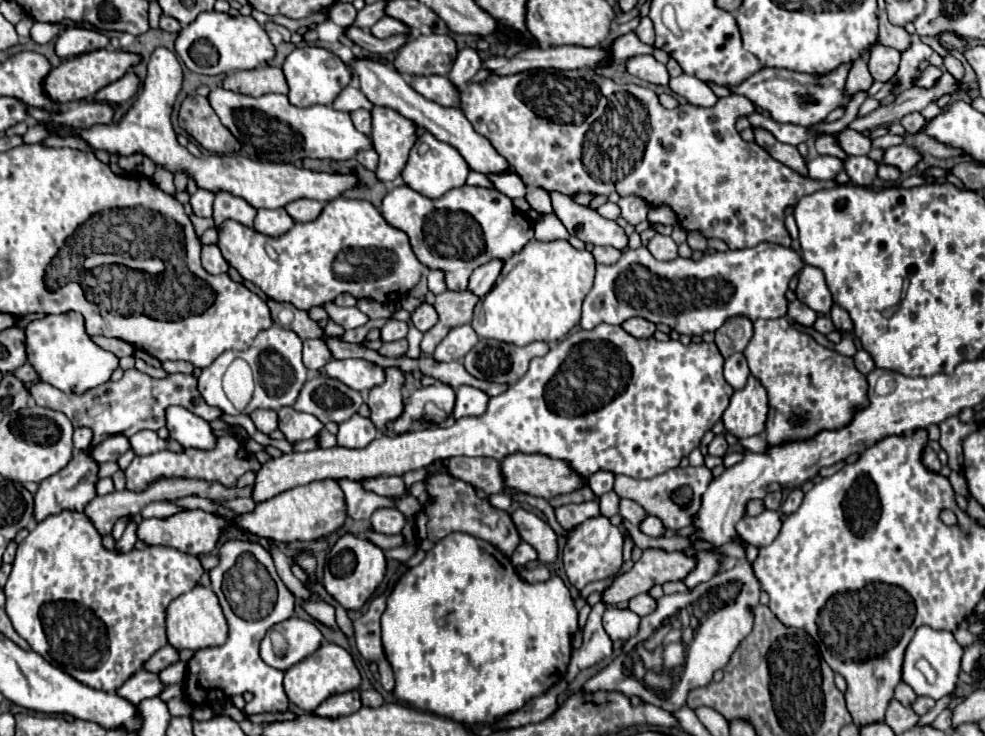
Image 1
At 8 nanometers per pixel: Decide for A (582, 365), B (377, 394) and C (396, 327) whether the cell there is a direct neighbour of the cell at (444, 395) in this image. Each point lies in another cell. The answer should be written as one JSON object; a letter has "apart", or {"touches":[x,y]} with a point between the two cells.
{"A":{"touches":[402,432]},"B":{"touches":[398,416]},"C":"apart"}

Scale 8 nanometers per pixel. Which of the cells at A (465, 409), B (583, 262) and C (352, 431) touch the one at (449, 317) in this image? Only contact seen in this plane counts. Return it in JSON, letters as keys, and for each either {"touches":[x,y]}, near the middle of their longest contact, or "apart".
{"A":"apart","B":{"touches":[473,310]},"C":"apart"}

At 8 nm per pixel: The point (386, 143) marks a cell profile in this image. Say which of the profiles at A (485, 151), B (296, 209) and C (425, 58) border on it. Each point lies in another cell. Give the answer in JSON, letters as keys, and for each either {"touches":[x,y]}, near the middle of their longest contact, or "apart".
{"A":{"touches":[399,114]},"B":"apart","C":"apart"}

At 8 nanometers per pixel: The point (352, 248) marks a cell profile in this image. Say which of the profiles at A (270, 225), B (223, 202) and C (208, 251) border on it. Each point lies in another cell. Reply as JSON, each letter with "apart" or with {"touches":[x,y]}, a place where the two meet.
{"A":{"touches":[268,234]},"B":{"touches":[235,220]},"C":{"touches":[221,255]}}

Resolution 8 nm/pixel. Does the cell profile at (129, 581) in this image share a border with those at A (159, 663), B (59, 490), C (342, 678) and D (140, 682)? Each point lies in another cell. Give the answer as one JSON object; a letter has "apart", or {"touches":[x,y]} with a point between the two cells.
{"A":{"touches":[151,655]},"B":{"touches":[53,514]},"C":"apart","D":{"touches":[127,679]}}

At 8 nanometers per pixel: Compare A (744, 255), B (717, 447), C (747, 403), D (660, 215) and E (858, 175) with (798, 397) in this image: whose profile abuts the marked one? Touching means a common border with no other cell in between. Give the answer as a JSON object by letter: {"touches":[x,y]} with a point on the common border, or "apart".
{"A":{"touches":[769,318]},"B":"apart","C":{"touches":[767,400]},"D":"apart","E":"apart"}

